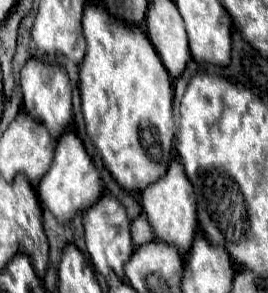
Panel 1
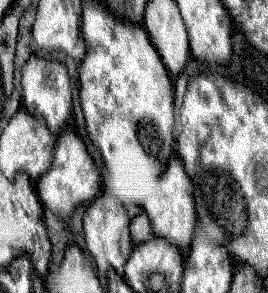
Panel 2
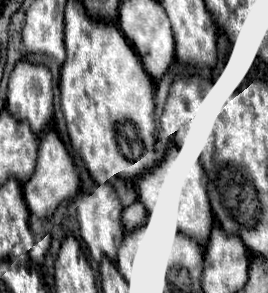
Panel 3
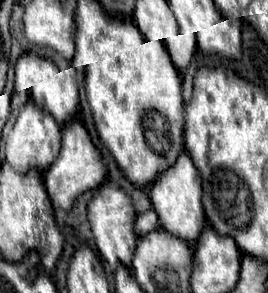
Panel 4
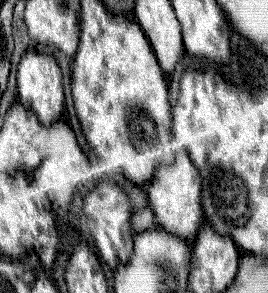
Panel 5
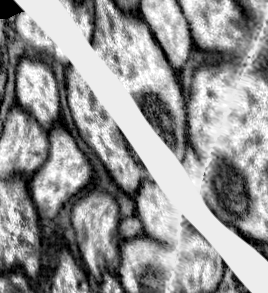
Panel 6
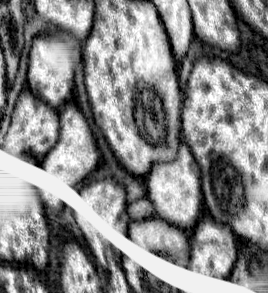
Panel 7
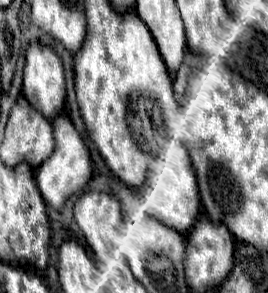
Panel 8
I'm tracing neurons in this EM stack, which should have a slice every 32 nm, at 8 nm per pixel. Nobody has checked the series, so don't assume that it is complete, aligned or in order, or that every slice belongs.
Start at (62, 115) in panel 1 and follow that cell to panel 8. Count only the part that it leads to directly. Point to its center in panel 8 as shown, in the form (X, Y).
(45, 80)

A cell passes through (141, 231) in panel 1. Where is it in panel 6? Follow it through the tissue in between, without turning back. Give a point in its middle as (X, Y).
(131, 228)

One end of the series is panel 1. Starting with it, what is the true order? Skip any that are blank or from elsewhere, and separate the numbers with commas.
1, 2, 3, 4, 5, 6, 7, 8

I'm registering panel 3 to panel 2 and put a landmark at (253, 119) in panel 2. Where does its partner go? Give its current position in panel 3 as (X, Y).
(267, 114)

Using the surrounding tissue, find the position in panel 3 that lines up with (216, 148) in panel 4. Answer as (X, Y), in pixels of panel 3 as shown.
(223, 145)

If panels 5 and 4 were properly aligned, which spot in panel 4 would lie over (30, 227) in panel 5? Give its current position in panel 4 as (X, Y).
(32, 228)

